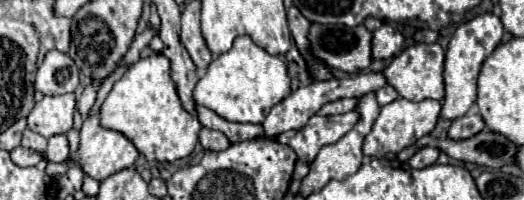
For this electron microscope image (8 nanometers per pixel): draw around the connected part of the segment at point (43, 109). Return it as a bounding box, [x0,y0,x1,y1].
[28,93,76,137]

